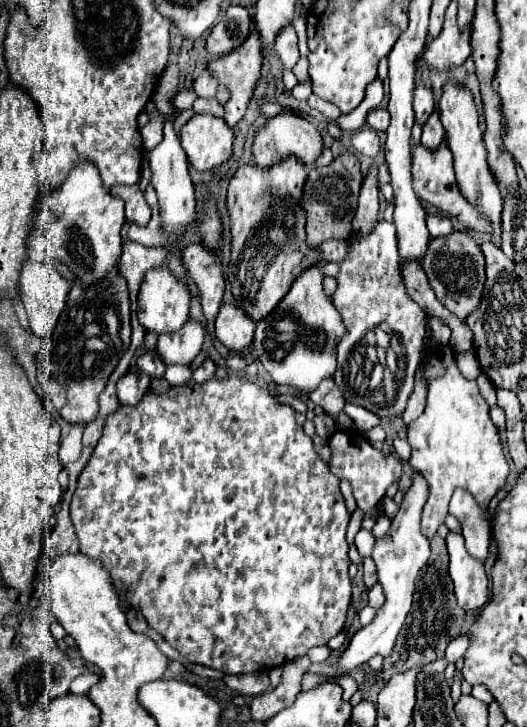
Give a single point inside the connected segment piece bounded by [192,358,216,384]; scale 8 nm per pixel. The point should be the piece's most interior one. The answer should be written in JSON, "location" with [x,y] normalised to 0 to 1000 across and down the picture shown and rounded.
{"location":[395,508]}

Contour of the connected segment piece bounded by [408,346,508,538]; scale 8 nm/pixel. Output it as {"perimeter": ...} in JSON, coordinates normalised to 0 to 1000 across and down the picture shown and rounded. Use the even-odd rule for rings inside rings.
{"perimeter":[[[854,476],[812,481],[801,498],[812,523],[812,550],[801,572],[774,583],[774,611],[782,616],[778,641],[805,652],[816,680],[801,702],[801,735],[820,740],[850,710],[850,691],[865,671],[888,674],[915,702],[964,657],[964,635],[953,624],[953,608],[926,572],[926,556],[907,539],[899,523],[884,523],[861,498]]]}

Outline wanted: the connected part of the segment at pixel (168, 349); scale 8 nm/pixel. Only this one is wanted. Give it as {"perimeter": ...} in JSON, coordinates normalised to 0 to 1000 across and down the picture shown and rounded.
{"perimeter":[[[357,440],[338,457],[326,459],[304,459],[296,473],[296,487],[311,492],[315,503],[326,501],[361,501],[383,481],[387,470],[387,448],[372,440]]]}

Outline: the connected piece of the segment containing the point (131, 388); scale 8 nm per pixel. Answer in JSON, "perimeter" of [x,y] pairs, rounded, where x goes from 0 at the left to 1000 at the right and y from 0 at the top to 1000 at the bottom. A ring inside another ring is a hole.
{"perimeter":[[[243,512],[235,520],[228,520],[228,525],[220,531],[220,542],[224,542],[224,553],[231,558],[258,558],[269,550],[269,545],[281,539],[281,528],[285,528],[281,517],[269,517],[273,520],[273,539],[266,534],[262,520],[266,517],[258,512]]]}

